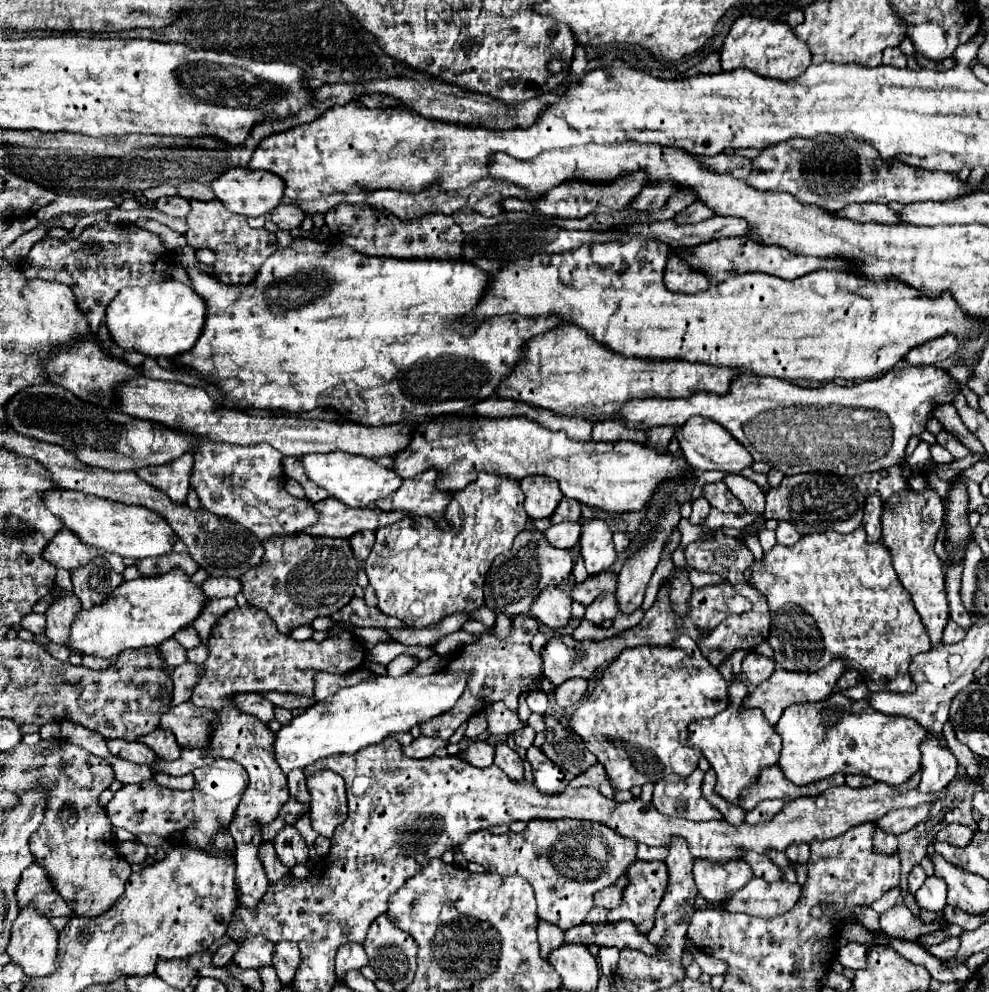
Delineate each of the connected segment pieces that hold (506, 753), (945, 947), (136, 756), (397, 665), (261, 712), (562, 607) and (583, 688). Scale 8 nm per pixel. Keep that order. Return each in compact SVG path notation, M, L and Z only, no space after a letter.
M497 744L495 766L499 766L515 782L523 780L523 762L521 762L519 754L513 748L509 748L507 744Z
M949 938L949 940L941 942L941 944L931 946L929 952L931 952L933 956L941 958L941 960L953 960L953 958L957 956L957 952L959 952L959 946L961 946L961 940L959 940L959 938Z
M107 740L107 748L113 756L121 760L129 760L135 764L145 764L153 762L157 756L151 748L145 748L141 742L127 742L127 740Z
M399 654L393 662L389 662L387 670L389 670L389 676L405 676L409 672L413 672L417 666L419 666L419 658L417 656L411 656L411 654Z
M243 692L243 694L237 694L235 696L235 706L241 708L243 712L249 712L253 716L257 716L259 720L263 720L265 724L271 722L275 718L275 704L271 704L265 696L261 694L249 694L249 692Z
M545 588L533 602L531 616L549 628L563 628L571 620L571 598L559 588Z
M571 678L565 684L561 684L561 688L555 688L553 694L555 694L555 700L559 706L563 706L563 708L573 706L587 694L587 680Z

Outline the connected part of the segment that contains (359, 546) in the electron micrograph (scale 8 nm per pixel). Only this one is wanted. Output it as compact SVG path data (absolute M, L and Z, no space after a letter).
M361 530L357 534L353 534L349 538L349 544L351 544L351 550L357 558L365 560L365 556L369 556L371 548L373 548L373 540L375 540L375 532L369 532L369 530Z

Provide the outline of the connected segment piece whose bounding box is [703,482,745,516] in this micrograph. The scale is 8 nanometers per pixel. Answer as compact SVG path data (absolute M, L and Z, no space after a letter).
M723 482L705 484L703 486L703 498L717 508L719 512L733 512L733 514L745 514L745 508L741 508L741 502L729 492L729 488Z

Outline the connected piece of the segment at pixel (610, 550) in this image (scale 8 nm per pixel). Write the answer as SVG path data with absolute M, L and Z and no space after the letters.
M603 520L583 522L583 532L579 542L581 542L581 556L589 576L605 572L617 560L611 536L613 532Z

